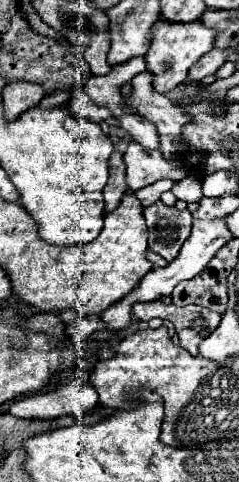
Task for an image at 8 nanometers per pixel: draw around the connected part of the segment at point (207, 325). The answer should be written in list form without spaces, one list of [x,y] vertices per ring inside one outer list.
[[[151,301],[151,303],[137,303],[133,305],[133,315],[139,321],[149,319],[169,319],[179,335],[179,345],[187,349],[191,355],[199,355],[199,343],[217,329],[221,315],[205,309],[201,305],[165,305],[163,301]]]

